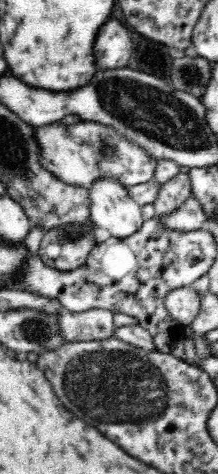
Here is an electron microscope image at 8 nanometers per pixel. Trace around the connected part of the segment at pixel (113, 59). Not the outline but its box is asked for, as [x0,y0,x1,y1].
[95,17,133,70]

